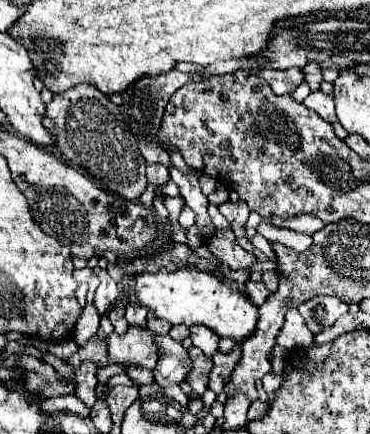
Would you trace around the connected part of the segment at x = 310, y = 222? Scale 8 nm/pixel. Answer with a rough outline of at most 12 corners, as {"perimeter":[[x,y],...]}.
{"perimeter":[[310,215],[290,219],[272,217],[268,223],[288,227],[304,235],[314,235],[324,223]]}

